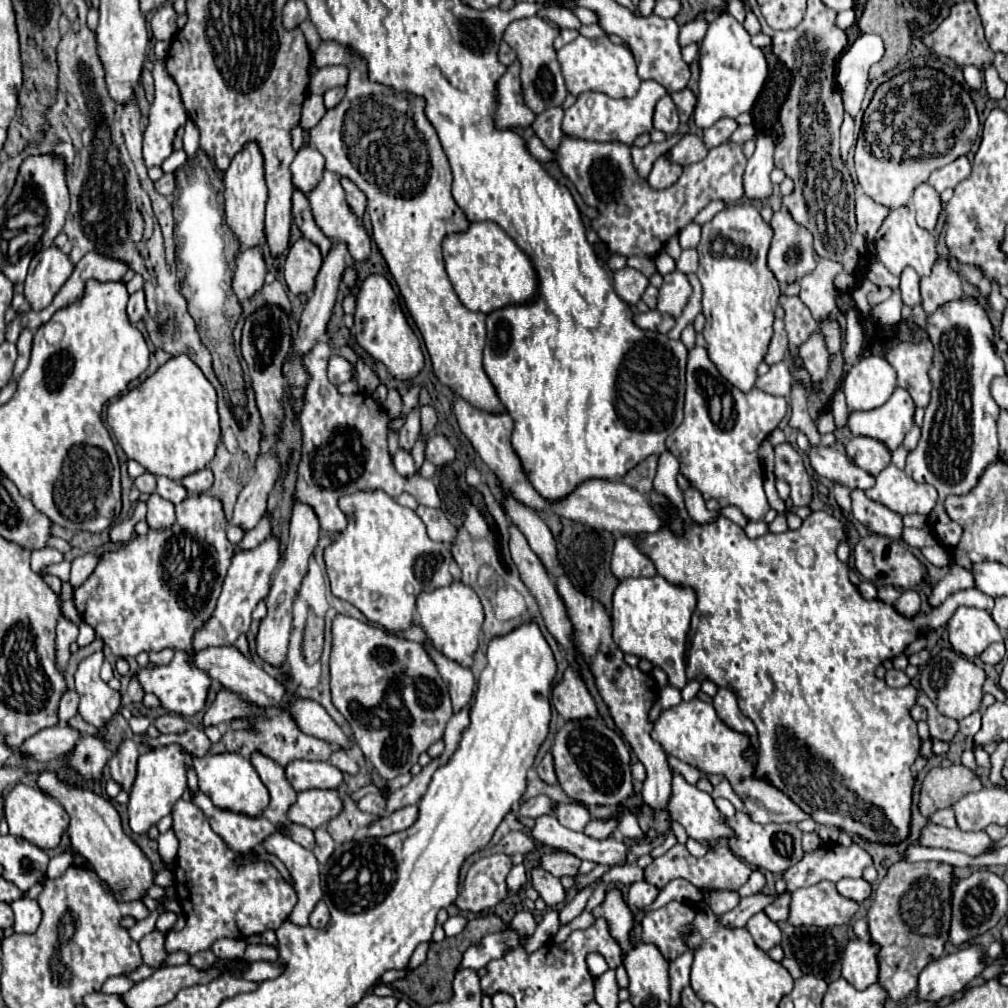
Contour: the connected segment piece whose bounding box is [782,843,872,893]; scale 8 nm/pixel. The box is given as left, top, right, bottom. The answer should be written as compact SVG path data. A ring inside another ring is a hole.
M856 843L850 847L822 845L812 853L804 853L804 859L782 873L782 879L786 881L786 891L792 893L824 879L836 883L844 877L862 877L862 871L868 865L872 865L870 855Z

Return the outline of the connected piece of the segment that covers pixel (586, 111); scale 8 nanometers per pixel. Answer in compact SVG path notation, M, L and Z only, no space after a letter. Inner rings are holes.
M642 81L640 91L632 99L612 99L604 93L582 93L578 95L578 101L564 111L564 123L562 131L568 137L584 139L584 141L598 141L598 143L610 143L618 141L624 145L632 145L634 139L642 133L648 133L652 129L652 115L656 103L668 95L668 91L658 85L656 81Z

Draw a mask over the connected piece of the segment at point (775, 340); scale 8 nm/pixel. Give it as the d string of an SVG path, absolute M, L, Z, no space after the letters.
M776 319L774 337L770 341L770 347L768 347L768 353L766 353L764 361L768 365L774 365L774 363L778 363L786 357L786 351L788 351L788 339L786 339L786 331L784 331L784 321Z

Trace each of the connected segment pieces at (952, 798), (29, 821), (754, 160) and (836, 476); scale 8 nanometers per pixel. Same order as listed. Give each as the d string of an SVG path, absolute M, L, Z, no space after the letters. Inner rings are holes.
M950 765L950 767L934 767L928 771L922 793L920 793L920 813L930 817L938 809L952 807L964 795L972 791L980 791L982 781L980 777L964 765Z
M18 783L10 793L4 795L4 813L6 813L6 821L10 825L10 833L30 841L32 845L36 845L40 849L56 849L62 841L62 835L66 833L66 829L70 825L70 817L58 801L54 801L52 797L48 797L42 791L32 789L24 783Z
M760 133L756 137L756 151L748 159L744 173L744 193L750 199L768 199L772 195L770 171L774 167L774 141L770 135Z
M812 447L808 453L808 461L820 477L836 481L848 489L866 491L874 487L874 477L856 467L846 455L842 455L834 447Z

